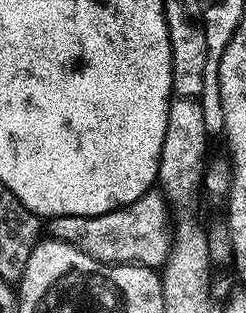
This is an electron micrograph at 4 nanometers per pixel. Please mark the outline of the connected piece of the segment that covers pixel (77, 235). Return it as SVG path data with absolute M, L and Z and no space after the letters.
M150 191L144 193L135 203L124 205L110 213L98 217L84 217L83 215L63 215L50 217L47 221L47 233L54 241L66 241L71 247L91 255L91 259L102 261L105 265L146 265L148 269L157 269L164 266L165 256L169 253L171 244L171 229L165 225L167 202L160 192Z

